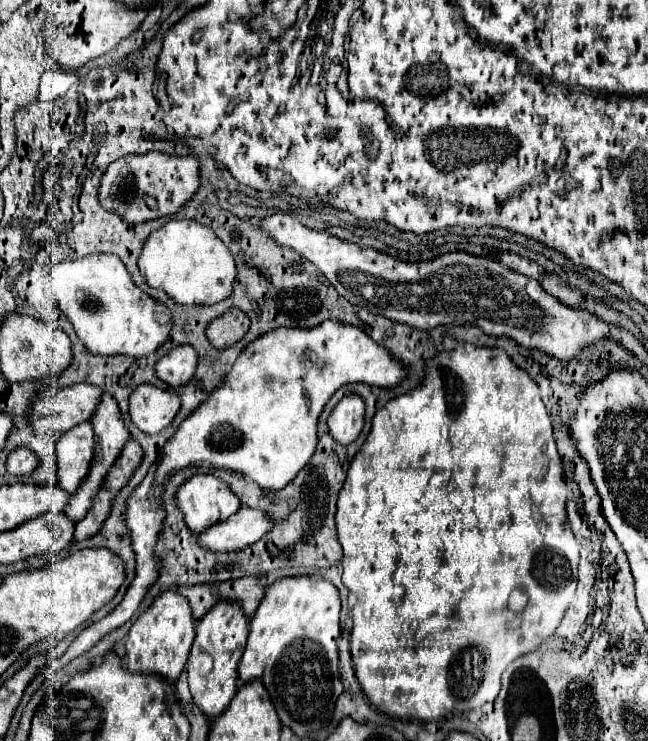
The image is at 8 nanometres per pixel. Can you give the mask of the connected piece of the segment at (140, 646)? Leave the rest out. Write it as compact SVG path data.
M160 593L156 601L134 621L126 641L126 667L132 673L158 673L178 679L184 669L194 639L194 617L188 599L182 593Z

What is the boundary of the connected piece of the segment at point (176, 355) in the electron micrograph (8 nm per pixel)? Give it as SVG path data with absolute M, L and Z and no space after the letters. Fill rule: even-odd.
M180 345L170 349L164 357L160 357L154 365L154 373L160 381L164 381L170 387L184 385L188 379L192 379L196 369L196 349L190 345Z

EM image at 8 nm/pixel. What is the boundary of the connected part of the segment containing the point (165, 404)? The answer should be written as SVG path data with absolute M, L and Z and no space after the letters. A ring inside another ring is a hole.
M138 385L130 397L132 423L146 435L156 435L168 427L178 409L178 397L154 385Z

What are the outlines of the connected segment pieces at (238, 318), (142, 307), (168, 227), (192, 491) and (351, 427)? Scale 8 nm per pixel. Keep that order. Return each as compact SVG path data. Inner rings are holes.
M230 309L206 325L206 335L216 349L226 349L240 341L246 335L248 327L248 317L238 309Z
M100 253L58 263L50 271L48 287L52 299L90 353L144 357L168 339L172 327L170 311L132 283L124 263L116 255Z
M174 219L154 231L138 257L138 269L150 287L164 291L180 305L212 305L222 301L232 293L232 283L236 279L236 263L230 251L212 229L198 221Z
M194 475L176 491L176 503L194 533L228 519L240 509L236 495L230 487L214 475Z
M342 397L328 417L328 433L340 445L356 441L364 427L364 401L360 397Z

